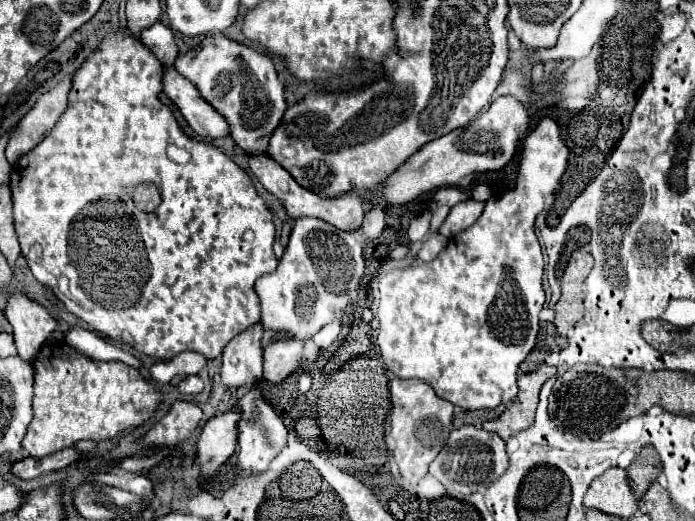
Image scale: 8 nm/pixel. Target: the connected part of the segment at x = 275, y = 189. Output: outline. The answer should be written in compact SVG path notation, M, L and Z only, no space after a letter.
M267 154L251 156L249 158L249 168L255 174L255 178L263 184L263 188L269 194L273 194L275 198L279 198L283 202L283 208L285 208L285 212L287 212L287 216L291 220L303 218L303 216L313 216L313 218L321 218L321 220L333 224L339 230L355 230L355 228L361 226L365 210L371 210L375 206L375 200L365 198L365 196L361 196L355 190L351 194L343 194L343 196L335 196L335 198L323 198L323 196L319 196L319 194L315 194L315 192L299 186L291 178L291 174L285 168L281 168L275 160L271 160Z

